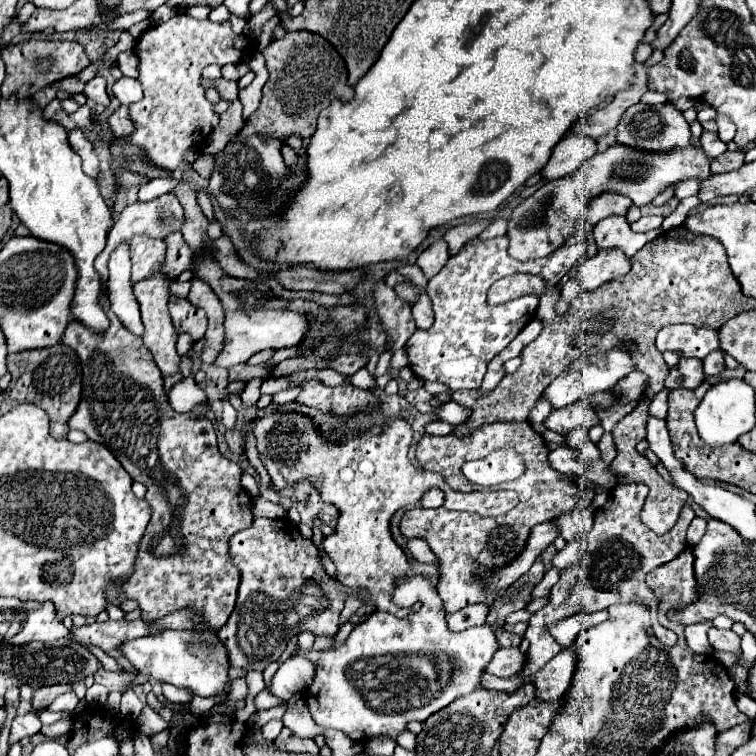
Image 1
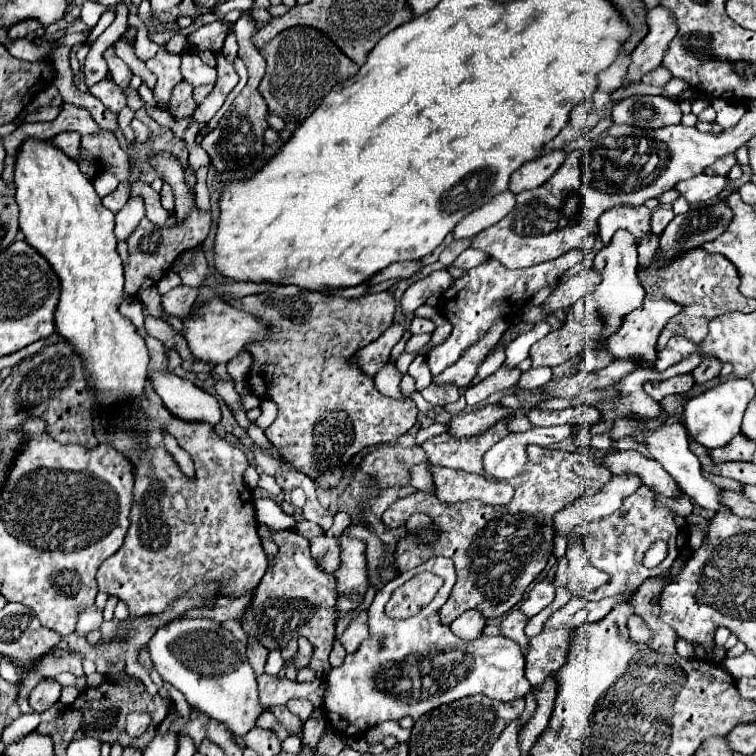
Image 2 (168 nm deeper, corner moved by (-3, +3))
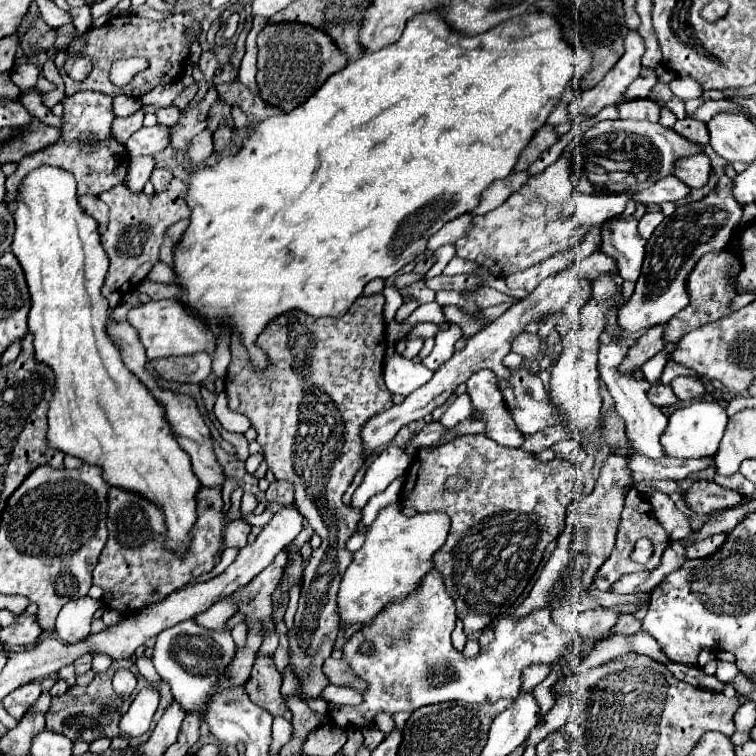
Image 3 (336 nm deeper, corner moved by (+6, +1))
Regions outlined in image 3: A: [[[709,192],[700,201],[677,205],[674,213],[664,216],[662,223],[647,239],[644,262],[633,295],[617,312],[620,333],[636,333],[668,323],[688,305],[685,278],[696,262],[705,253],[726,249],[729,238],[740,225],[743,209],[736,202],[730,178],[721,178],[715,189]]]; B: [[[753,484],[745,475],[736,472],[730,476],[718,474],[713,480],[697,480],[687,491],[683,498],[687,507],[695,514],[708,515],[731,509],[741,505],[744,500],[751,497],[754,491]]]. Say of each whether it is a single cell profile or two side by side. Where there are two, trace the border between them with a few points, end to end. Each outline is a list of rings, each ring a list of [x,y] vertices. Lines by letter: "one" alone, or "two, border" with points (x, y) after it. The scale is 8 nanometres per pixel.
A: one
B: two, border (712, 480), (737, 490), (746, 498)

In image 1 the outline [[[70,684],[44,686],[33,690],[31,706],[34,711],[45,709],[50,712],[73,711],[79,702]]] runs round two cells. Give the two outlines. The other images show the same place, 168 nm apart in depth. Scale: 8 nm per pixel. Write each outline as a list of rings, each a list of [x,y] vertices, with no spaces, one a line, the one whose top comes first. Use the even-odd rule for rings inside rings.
[[[57,684],[54,686],[44,686],[33,690],[31,706],[34,711],[45,709],[52,704],[52,701],[61,694],[72,691],[70,684]]]
[[[73,691],[66,692],[65,694],[61,694],[57,696],[50,706],[46,707],[46,710],[50,710],[50,712],[58,712],[58,711],[73,711],[76,709],[76,706],[79,702],[79,699],[76,697]]]

